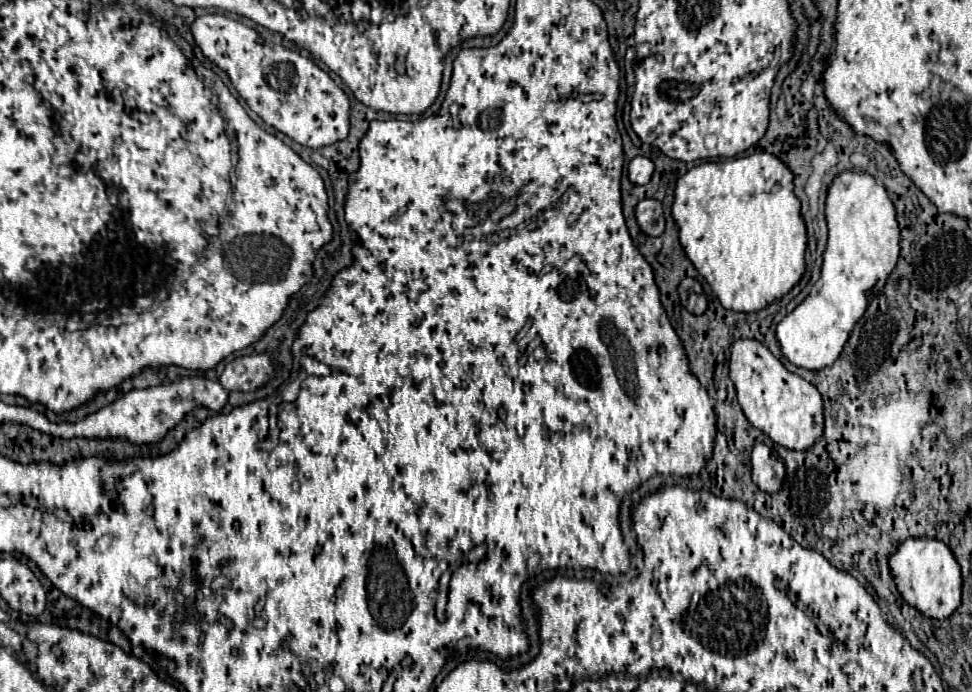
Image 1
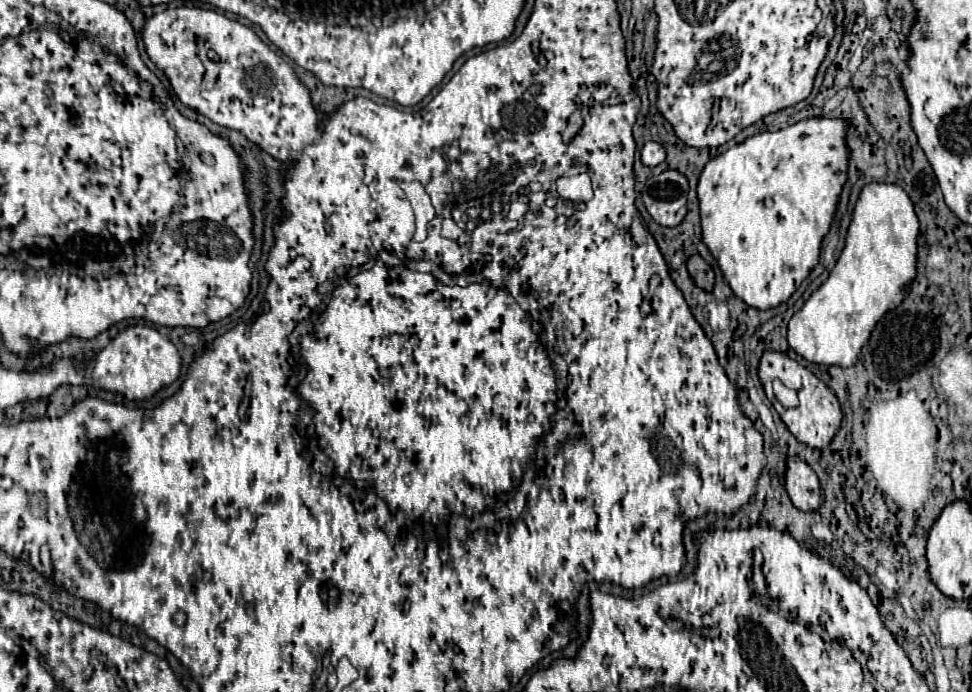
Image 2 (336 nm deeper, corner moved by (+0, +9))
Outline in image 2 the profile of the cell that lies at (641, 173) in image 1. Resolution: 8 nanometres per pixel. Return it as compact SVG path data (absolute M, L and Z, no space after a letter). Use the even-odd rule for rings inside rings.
M647 141L645 147L641 149L641 161L647 167L655 167L655 165L665 161L665 149L659 143L655 143L655 141Z

